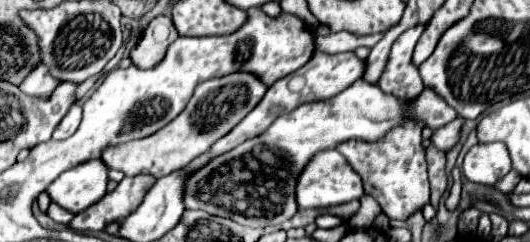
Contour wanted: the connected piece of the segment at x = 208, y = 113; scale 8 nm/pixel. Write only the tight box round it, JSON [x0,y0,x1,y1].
[102,72,268,178]

